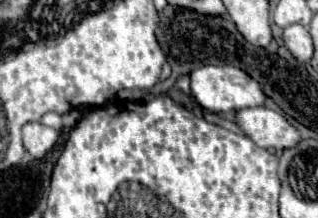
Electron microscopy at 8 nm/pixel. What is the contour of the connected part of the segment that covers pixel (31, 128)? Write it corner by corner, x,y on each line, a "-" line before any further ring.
31,121
23,127
23,145
35,157
41,159
55,145
59,133
39,121

